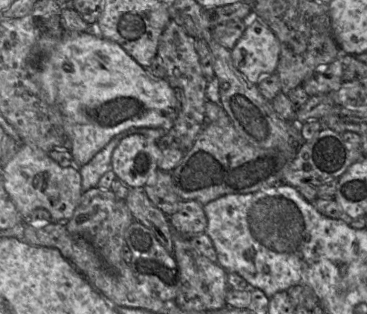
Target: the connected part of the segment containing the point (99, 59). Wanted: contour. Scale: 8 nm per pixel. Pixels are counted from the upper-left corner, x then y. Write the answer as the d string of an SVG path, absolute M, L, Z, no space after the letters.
M64 31L64 34L58 44L49 53L40 56L37 59L37 68L40 75L40 86L47 95L47 102L57 106L62 114L64 129L72 143L71 154L73 157L73 163L77 168L88 163L96 153L109 143L114 136L129 129L140 127L154 127L167 130L172 127L173 122L178 116L180 109L180 97L169 82L166 79L151 77L147 70L137 63L136 60L134 60L119 44L103 38L97 31Z

